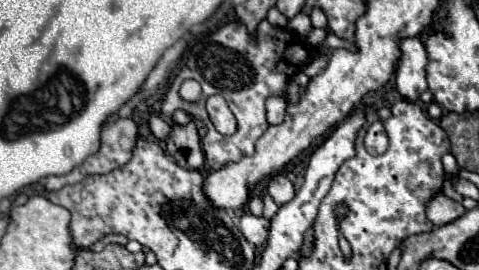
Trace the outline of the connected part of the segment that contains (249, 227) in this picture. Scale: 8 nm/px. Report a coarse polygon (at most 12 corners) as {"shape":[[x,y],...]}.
{"shape":[[243,214],[239,228],[247,242],[263,246],[269,222]]}

